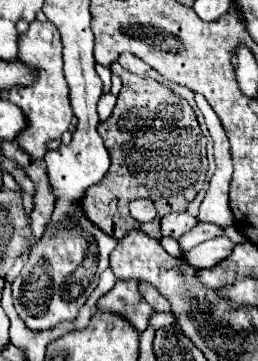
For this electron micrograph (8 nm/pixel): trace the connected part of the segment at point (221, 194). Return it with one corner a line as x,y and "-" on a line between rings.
201,109
205,115
207,129
215,143
215,163
217,169
211,177
209,191
201,203
197,219
201,223
215,223
215,225
231,225
233,223
233,213
229,209
229,181
233,175
233,161
231,161
231,145
225,129
219,121
219,117
211,111
207,113

